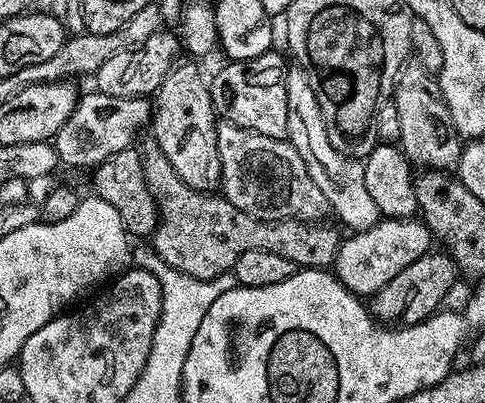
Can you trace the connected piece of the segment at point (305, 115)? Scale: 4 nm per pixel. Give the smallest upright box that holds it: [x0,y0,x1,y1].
[286,66,380,233]

